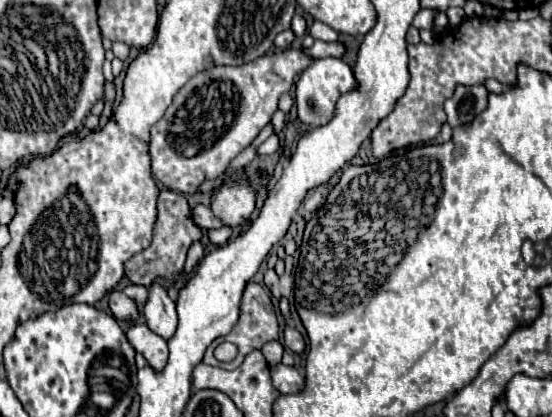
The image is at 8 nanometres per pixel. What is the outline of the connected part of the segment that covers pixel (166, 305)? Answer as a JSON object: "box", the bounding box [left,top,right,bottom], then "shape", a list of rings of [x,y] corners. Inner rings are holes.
{"box":[143,284,177,340],"shape":[[[151,284],[149,288],[149,298],[143,306],[143,316],[147,326],[169,340],[177,328],[177,312],[175,312],[175,302],[169,298],[167,290],[161,284]]]}

